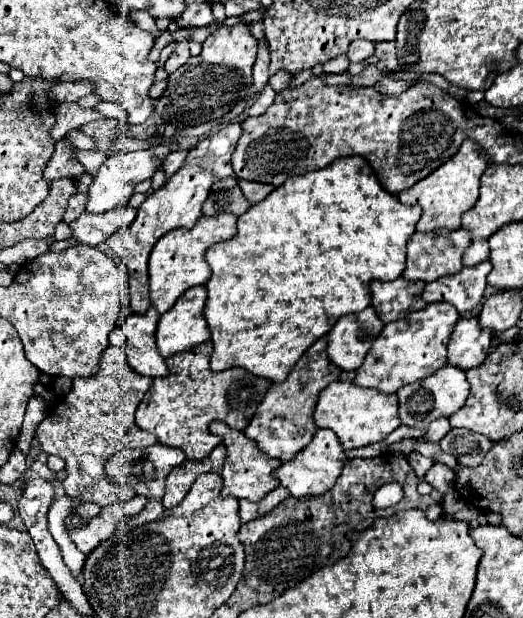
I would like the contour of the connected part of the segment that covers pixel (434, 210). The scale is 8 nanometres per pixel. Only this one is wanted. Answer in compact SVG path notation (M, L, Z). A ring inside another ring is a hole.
M466 141L460 151L446 161L446 165L440 165L430 177L418 181L418 185L412 185L410 189L404 189L398 193L398 199L404 205L420 205L422 217L416 223L416 231L436 231L436 229L450 229L456 231L460 227L460 217L464 211L474 207L478 201L478 189L480 189L480 175L488 167L488 159L482 153L482 147L474 141Z

